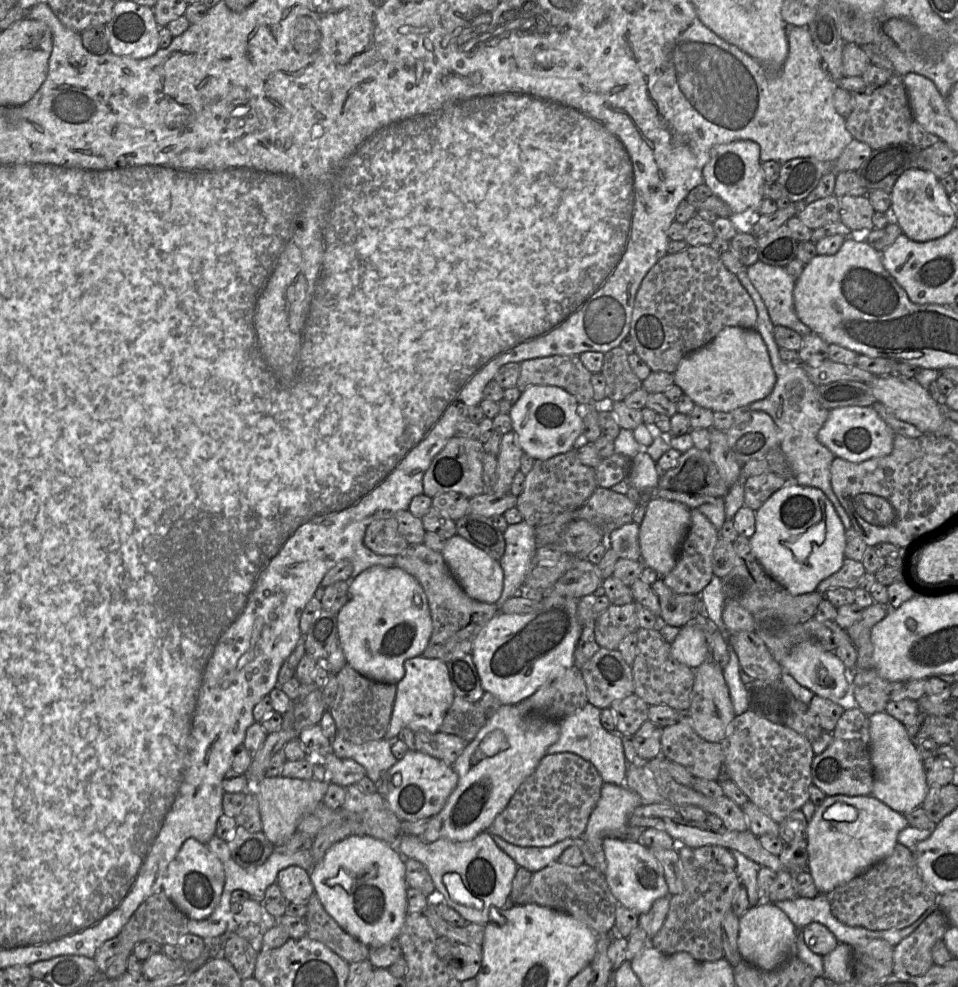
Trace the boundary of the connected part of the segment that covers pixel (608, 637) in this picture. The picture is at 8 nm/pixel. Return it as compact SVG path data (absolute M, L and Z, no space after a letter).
M634 601L625 605L610 606L595 619L594 632L598 645L616 650L619 643L640 627L637 620L638 604Z

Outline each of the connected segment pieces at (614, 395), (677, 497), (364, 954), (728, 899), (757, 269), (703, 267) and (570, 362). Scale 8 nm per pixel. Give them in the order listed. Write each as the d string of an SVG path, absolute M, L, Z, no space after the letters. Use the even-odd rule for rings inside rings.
M620 346L604 353L601 373L606 382L606 395L612 401L622 401L642 386L630 367L628 353Z
M692 447L679 457L678 463L659 476L656 488L652 490L652 499L666 499L685 504L690 509L705 503L724 500L730 487L720 476L708 450Z
M316 894L307 901L305 918L308 923L307 936L326 945L347 963L368 959L369 947L343 930L328 914Z
M685 845L679 846L678 854L683 866L684 890L670 896L666 919L650 943L667 955L686 952L702 962L723 959L722 922L725 914L732 910L733 898L741 886L737 872L716 861L700 859L693 848Z
M757 260L747 267L746 272L761 295L774 326L785 326L801 336L812 332L795 312L793 290L796 280L787 273L785 267Z
M710 245L690 246L675 254L666 254L646 274L641 282L635 298L629 336L634 342L634 352L648 365L651 371L674 373L682 358L689 353L707 345L725 327L737 326L746 329L755 328L757 310L753 299L740 283L736 274L730 272L722 263L720 254Z
M579 355L534 358L520 363L516 387L523 392L533 385L556 386L573 395L579 404L594 403L591 375Z

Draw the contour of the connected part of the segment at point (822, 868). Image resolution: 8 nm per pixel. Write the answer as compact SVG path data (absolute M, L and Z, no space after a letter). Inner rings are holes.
M873 795L826 796L807 827L806 870L810 872L819 894L827 894L891 855L898 843L899 832L908 826L903 813L893 810Z

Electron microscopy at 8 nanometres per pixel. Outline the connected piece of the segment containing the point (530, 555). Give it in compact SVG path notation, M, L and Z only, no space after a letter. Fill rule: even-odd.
M525 521L508 525L503 532L505 552L499 563L504 572L503 590L496 602L498 610L506 600L518 595L520 587L535 564L537 542L535 527Z

